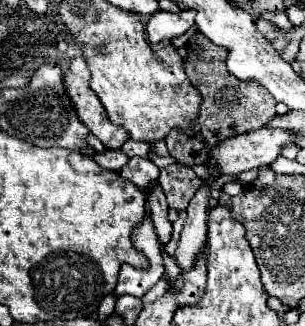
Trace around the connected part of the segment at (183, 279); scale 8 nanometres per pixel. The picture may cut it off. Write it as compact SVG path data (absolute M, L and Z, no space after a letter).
M164 252L164 268L168 272L168 284L178 284L176 296L178 296L178 304L180 306L188 306L194 304L202 298L204 290L206 290L206 254L202 252L196 266L188 272L182 274L182 270L176 266L174 256L168 256Z

